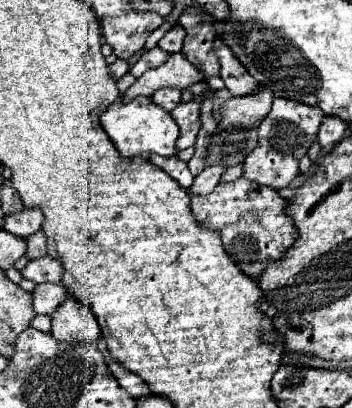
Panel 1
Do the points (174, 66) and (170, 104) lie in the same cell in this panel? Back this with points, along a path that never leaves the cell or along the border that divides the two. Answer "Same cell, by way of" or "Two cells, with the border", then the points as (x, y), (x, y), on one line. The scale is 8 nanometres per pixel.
Two cells, with the border (152, 99), (153, 95), (157, 93), (158, 90), (161, 89), (174, 89), (184, 92)

